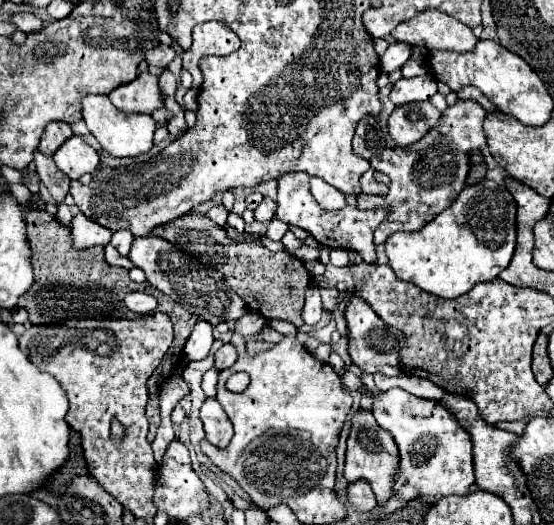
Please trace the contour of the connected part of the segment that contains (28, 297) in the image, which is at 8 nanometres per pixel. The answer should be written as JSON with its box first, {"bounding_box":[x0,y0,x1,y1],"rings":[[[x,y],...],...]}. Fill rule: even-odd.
{"bounding_box":[17,208,135,324],"rings":[[[33,208],[23,214],[23,218],[31,246],[35,280],[19,298],[17,306],[29,312],[31,324],[53,324],[69,318],[111,318],[117,316],[117,310],[121,314],[125,312],[123,298],[127,292],[135,290],[135,282],[129,280],[127,270],[119,270],[105,262],[101,246],[91,250],[71,250],[69,230],[45,210]]]}

